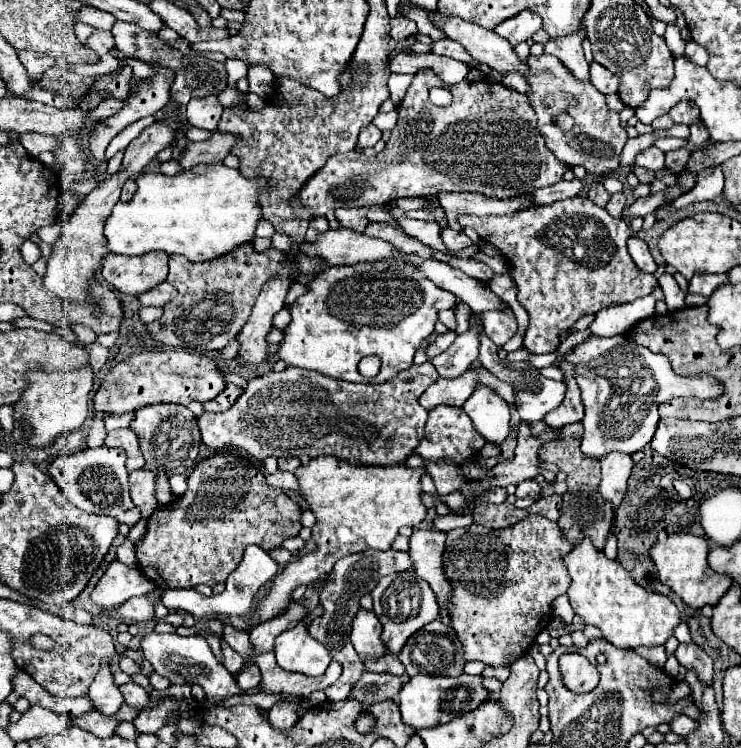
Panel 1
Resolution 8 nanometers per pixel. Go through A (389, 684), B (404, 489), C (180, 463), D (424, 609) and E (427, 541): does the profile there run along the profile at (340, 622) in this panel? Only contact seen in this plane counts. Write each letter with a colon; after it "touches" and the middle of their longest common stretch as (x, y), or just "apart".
A: touches (355, 683)
B: touches (353, 553)
C: apart
D: touches (389, 574)
E: touches (410, 559)

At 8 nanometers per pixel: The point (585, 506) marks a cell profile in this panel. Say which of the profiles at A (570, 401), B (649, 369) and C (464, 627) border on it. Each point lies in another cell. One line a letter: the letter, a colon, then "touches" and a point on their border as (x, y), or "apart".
A: touches (570, 422)
B: touches (580, 445)
C: touches (563, 535)

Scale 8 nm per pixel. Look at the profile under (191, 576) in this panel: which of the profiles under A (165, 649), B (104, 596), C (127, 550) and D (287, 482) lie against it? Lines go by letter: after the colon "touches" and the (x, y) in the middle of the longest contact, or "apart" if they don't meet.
A: apart
B: touches (147, 577)
C: touches (135, 556)
D: touches (270, 484)

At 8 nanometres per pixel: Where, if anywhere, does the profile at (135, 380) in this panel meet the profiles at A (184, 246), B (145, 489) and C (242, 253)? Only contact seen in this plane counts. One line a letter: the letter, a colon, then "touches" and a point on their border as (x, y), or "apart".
A: apart
B: apart
C: touches (190, 349)

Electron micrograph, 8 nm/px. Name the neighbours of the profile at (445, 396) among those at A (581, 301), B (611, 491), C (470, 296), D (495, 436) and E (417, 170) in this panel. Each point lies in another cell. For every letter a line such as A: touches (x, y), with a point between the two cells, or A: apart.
A: apart
B: apart
C: apart
D: touches (489, 388)
E: apart

